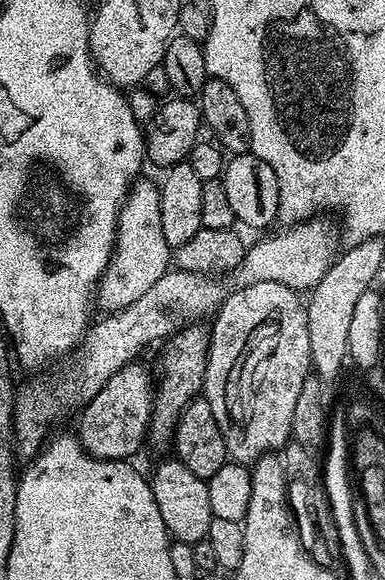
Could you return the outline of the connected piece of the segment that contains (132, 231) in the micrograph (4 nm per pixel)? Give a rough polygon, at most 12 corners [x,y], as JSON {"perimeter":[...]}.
{"perimeter":[[157,183],[126,194],[96,304],[128,307],[164,275],[172,249]]}

